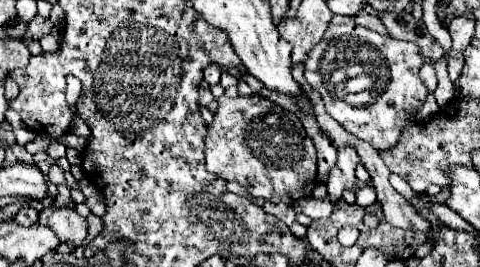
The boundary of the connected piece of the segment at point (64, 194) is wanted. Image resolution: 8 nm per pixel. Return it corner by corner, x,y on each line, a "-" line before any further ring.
60,185
58,187
58,195
56,195
56,201
54,201
56,207
62,207
62,205
68,205
70,209
74,209
74,201
70,199
70,189
66,185

